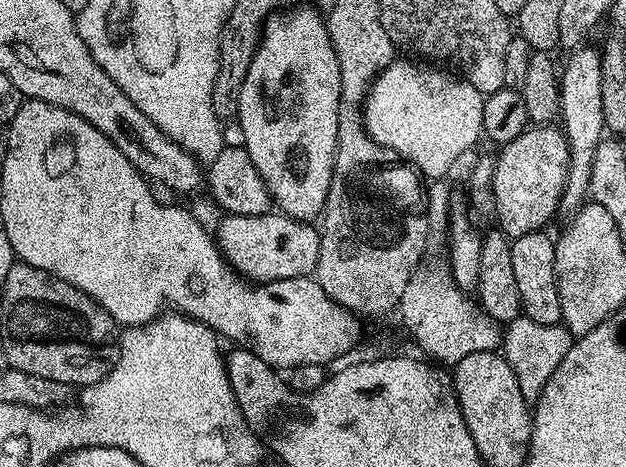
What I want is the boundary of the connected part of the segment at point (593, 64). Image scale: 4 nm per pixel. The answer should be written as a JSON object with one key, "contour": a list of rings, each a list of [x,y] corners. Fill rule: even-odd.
{"contour":[[[588,44],[573,49],[564,70],[559,75],[560,82],[560,122],[568,139],[567,182],[560,199],[559,209],[571,214],[587,201],[590,178],[593,174],[594,153],[598,142],[604,138],[604,115],[602,114],[602,88],[604,63],[601,53]],[[563,122],[563,123],[562,123]]]}

